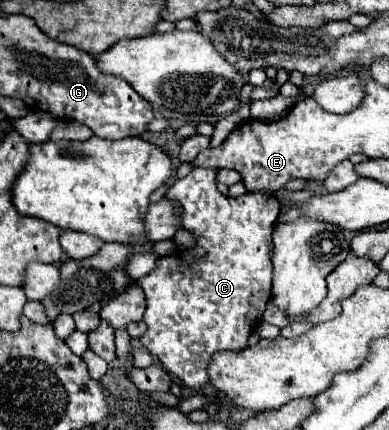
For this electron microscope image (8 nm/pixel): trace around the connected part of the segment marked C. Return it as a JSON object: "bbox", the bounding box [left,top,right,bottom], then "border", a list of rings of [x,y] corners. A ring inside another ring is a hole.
{"bbox":[139,168,281,390],"border":[[[193,168],[189,176],[173,184],[173,198],[183,204],[185,230],[195,236],[195,244],[159,258],[155,270],[139,280],[147,296],[147,310],[143,314],[147,332],[141,336],[141,342],[171,376],[177,376],[193,390],[209,384],[207,364],[213,352],[245,348],[249,334],[261,322],[265,306],[271,300],[271,232],[281,210],[273,192],[247,192],[239,198],[223,196],[217,190],[216,175],[217,170],[211,168]]]}

